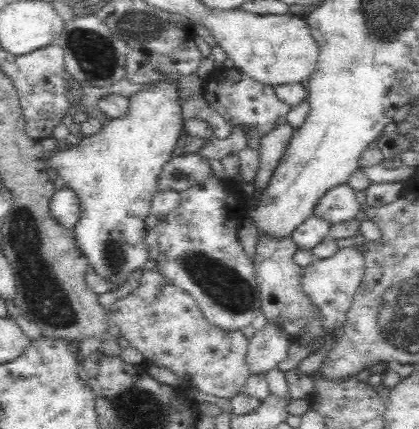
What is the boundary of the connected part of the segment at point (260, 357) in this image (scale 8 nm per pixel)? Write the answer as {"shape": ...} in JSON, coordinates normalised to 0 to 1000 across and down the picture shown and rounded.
{"shape":[[[637,746],[604,788],[592,793],[587,837],[594,867],[604,872],[637,869],[661,855],[661,848],[685,834],[685,816],[697,800],[697,786],[685,767],[661,758],[661,751]]]}

